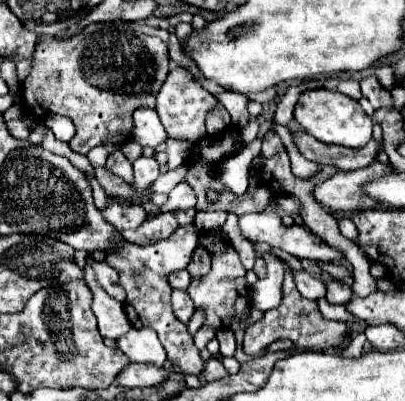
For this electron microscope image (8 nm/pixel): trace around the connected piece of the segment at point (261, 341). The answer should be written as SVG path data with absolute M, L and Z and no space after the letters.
M287 263L285 265L285 281L283 281L283 303L277 309L271 309L263 315L261 321L249 325L245 331L245 353L247 355L259 355L263 353L273 341L277 339L291 339L297 349L329 349L329 347L341 347L345 343L347 325L343 321L329 321L319 313L317 301L305 299L295 285L293 271Z

